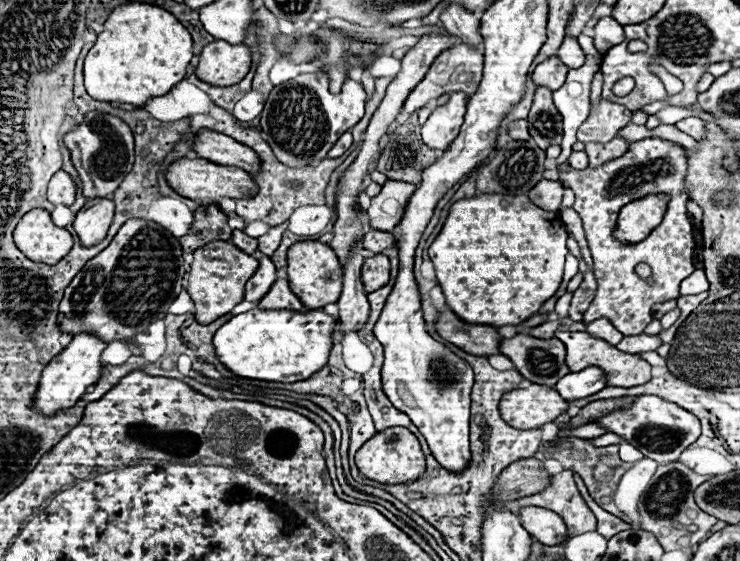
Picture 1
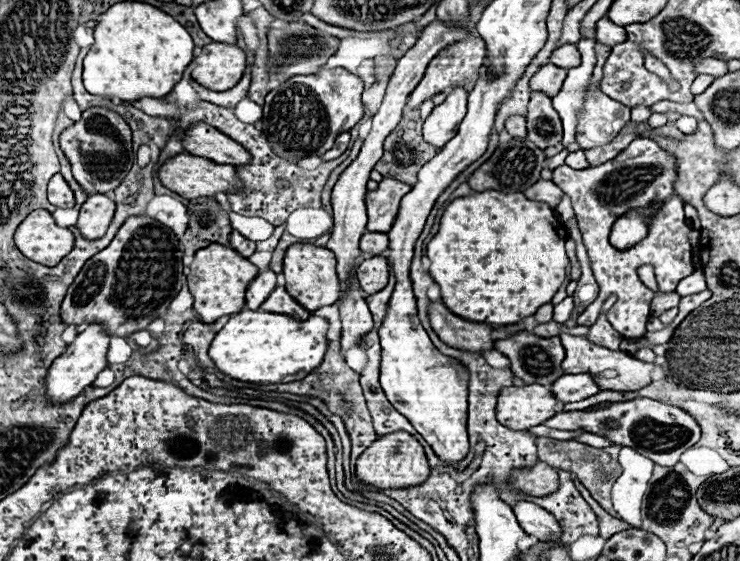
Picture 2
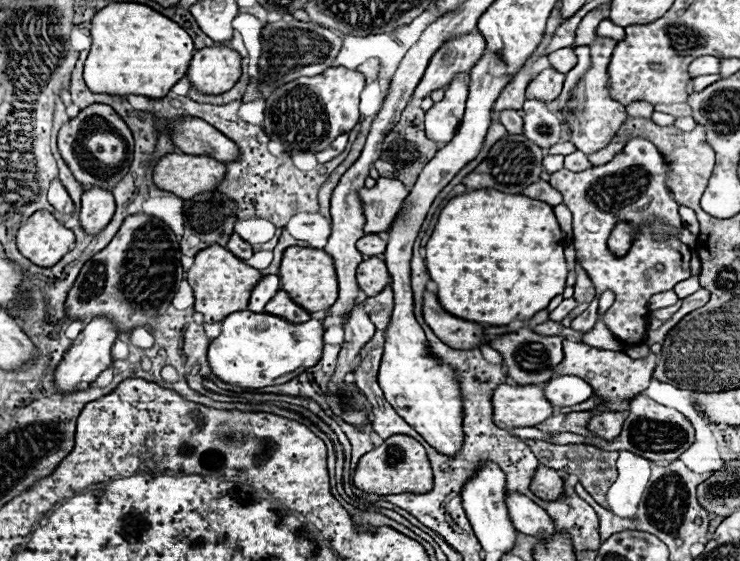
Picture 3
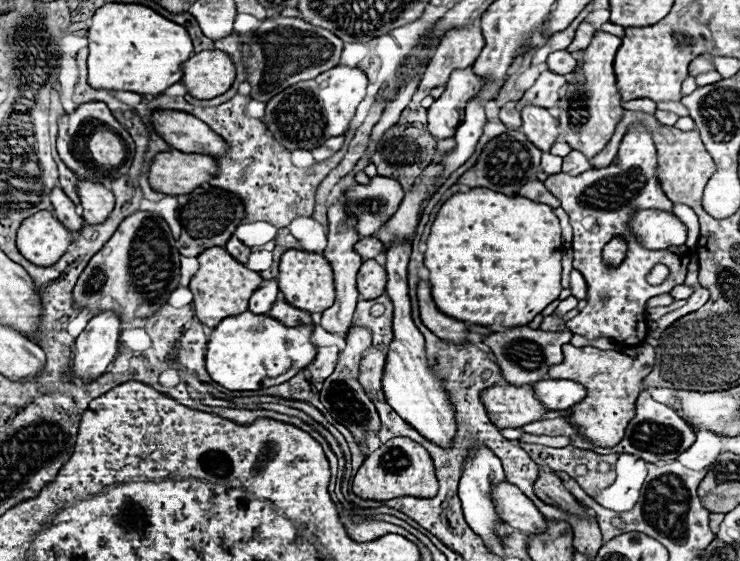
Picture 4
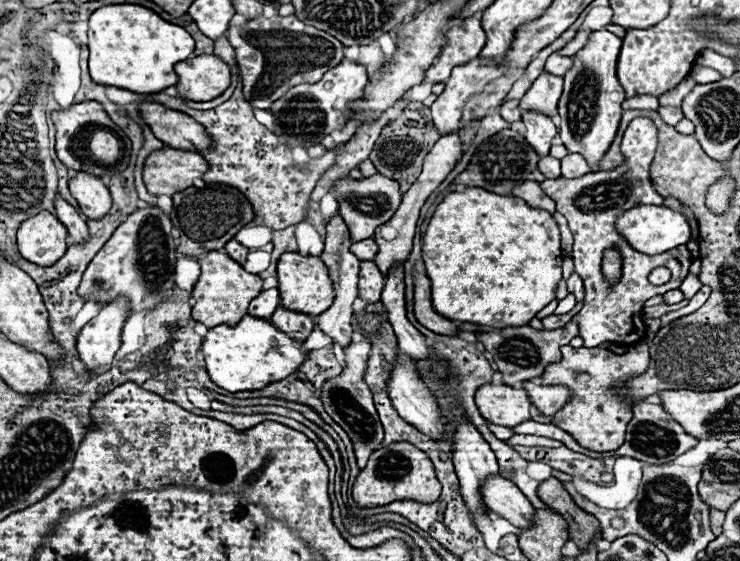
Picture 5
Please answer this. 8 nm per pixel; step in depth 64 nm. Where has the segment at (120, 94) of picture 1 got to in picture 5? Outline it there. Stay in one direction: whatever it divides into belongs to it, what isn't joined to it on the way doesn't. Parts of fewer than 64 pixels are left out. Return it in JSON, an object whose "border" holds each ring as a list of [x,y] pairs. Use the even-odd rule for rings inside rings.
{"border":[[[112,4],[98,8],[88,20],[90,76],[96,84],[116,86],[136,94],[166,90],[178,82],[174,64],[194,52],[192,36],[178,24],[170,24],[150,8],[136,4]]]}

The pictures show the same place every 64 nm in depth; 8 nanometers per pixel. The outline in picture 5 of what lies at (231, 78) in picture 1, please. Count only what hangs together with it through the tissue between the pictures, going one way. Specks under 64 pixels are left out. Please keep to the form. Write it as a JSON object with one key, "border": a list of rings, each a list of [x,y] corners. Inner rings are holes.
{"border":[[[196,56],[178,62],[178,98],[192,102],[208,102],[218,98],[230,86],[230,68],[218,56]]]}

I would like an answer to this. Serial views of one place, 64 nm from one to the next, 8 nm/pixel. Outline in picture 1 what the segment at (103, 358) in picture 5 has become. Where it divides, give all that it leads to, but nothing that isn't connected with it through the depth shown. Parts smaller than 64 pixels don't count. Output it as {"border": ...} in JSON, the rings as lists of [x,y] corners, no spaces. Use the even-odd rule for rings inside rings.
{"border":[[[82,332],[76,334],[74,340],[56,356],[52,358],[52,362],[44,368],[42,378],[40,378],[40,386],[36,392],[36,408],[42,414],[54,414],[58,410],[70,408],[78,402],[78,398],[82,398],[82,394],[86,394],[86,388],[96,384],[96,380],[102,374],[102,362],[100,362],[100,354],[106,348],[106,342],[100,340],[96,334],[90,332]]]}

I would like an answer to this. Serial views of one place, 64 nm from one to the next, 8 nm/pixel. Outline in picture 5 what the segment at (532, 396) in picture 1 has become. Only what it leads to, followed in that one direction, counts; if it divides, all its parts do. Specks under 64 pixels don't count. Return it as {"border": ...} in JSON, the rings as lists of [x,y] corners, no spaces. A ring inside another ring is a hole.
{"border":[[[506,384],[480,386],[474,398],[482,416],[492,424],[512,428],[532,416],[532,402],[528,400],[528,394]]]}

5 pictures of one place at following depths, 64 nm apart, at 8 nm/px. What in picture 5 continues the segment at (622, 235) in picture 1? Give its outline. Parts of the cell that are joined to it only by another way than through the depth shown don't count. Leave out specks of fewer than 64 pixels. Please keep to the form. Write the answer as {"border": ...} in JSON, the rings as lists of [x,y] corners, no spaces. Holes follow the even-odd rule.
{"border":[[[606,250],[604,254],[604,276],[610,284],[616,284],[620,280],[620,258],[618,258],[618,250]]]}

